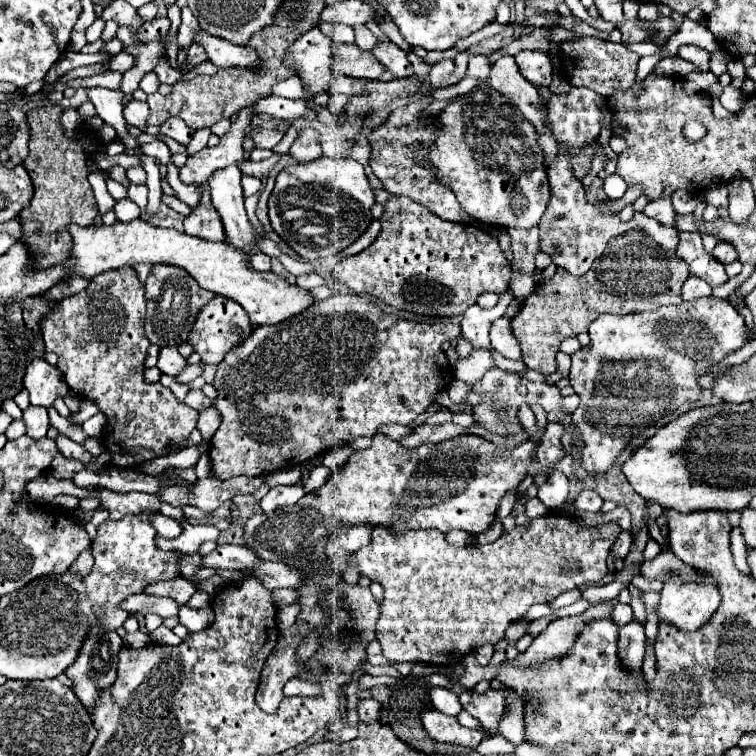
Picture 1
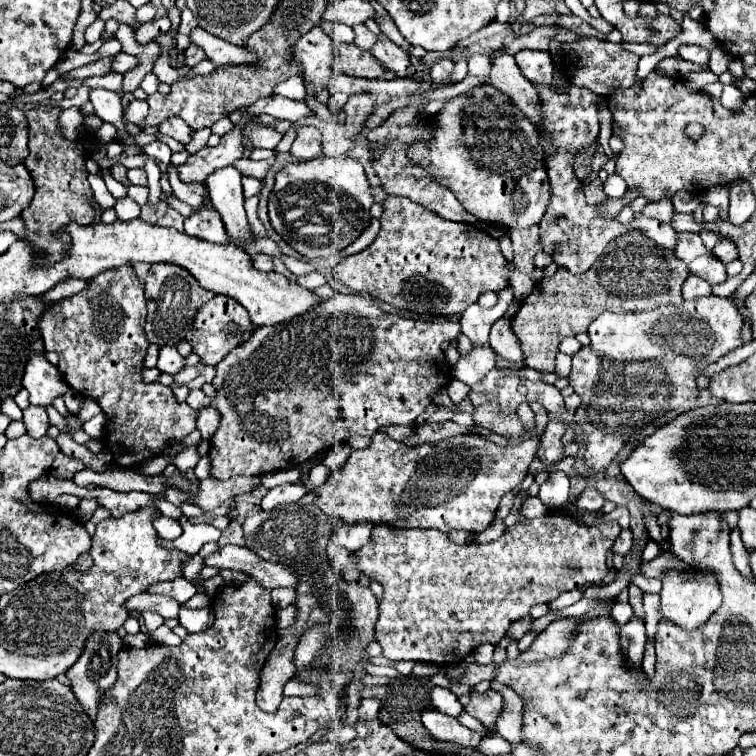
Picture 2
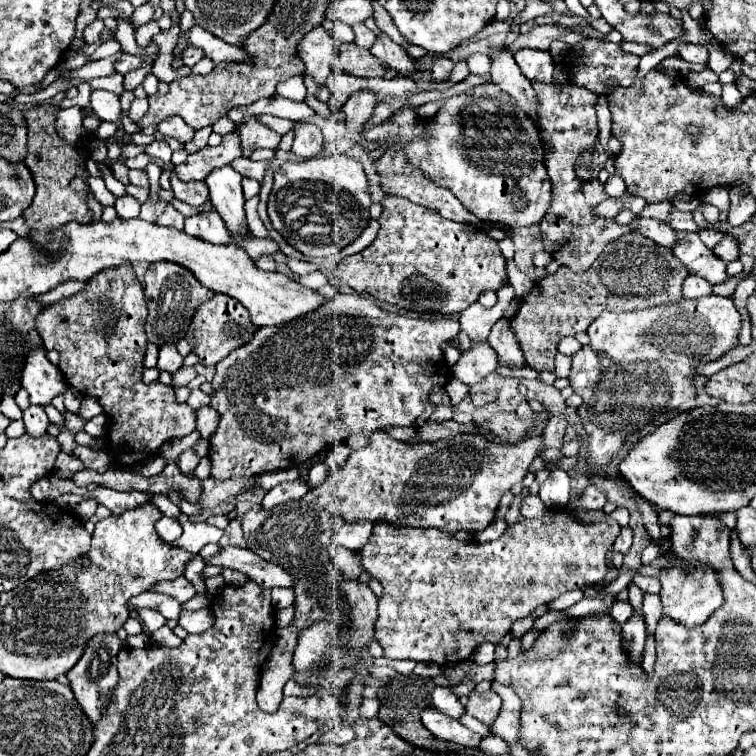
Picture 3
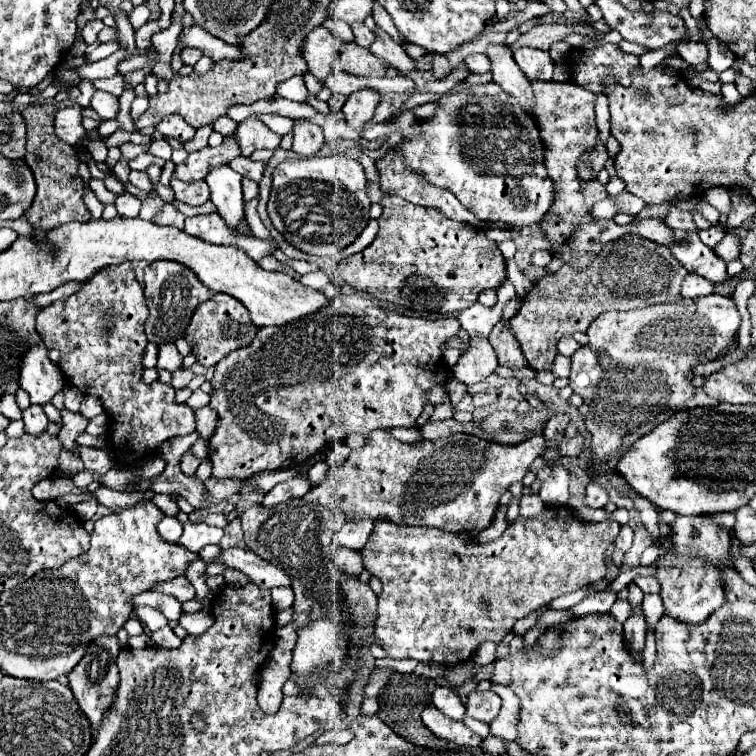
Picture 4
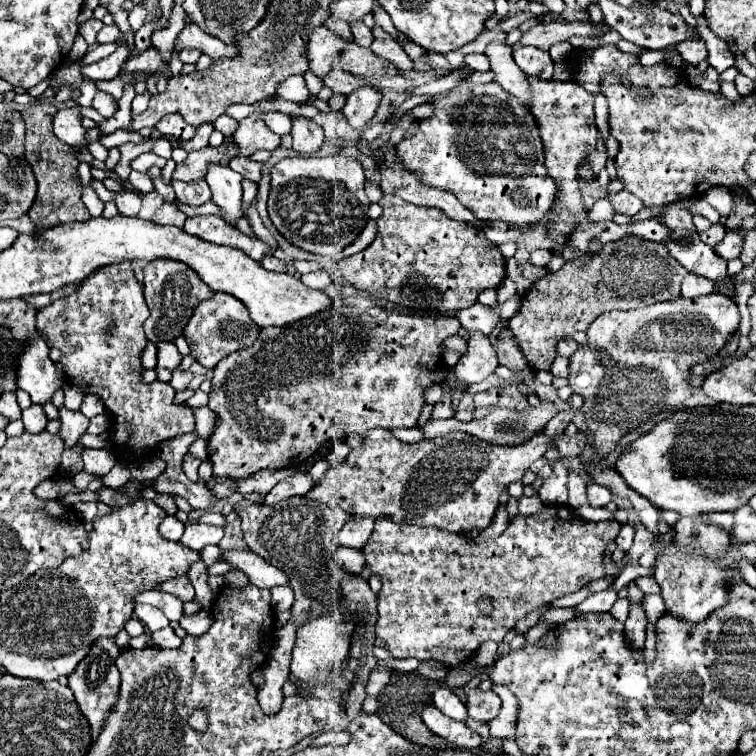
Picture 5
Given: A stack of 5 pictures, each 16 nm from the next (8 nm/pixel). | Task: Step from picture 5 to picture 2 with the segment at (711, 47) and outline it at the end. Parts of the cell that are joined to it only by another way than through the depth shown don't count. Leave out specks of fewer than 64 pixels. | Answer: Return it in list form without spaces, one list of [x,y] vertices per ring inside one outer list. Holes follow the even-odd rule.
[[[716,46],[712,52],[710,52],[710,70],[720,76],[722,72],[728,70],[728,64],[730,64],[732,56],[728,56],[720,46]]]

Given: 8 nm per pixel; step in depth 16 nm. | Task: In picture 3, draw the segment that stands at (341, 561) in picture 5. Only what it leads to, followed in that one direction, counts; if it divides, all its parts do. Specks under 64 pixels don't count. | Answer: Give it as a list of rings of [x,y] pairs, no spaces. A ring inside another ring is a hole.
[[[340,548],[336,552],[336,556],[332,558],[332,562],[336,564],[336,568],[340,572],[346,574],[348,580],[358,580],[358,576],[360,576],[362,570],[360,570],[360,558],[354,552],[348,552],[346,548]]]

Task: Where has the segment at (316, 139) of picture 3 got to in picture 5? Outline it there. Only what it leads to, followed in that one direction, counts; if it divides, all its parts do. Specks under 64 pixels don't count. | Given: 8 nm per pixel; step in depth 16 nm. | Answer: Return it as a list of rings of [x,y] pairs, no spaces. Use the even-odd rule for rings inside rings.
[[[292,118],[292,138],[294,138],[294,152],[298,154],[314,154],[320,150],[324,132],[318,124],[306,118]]]

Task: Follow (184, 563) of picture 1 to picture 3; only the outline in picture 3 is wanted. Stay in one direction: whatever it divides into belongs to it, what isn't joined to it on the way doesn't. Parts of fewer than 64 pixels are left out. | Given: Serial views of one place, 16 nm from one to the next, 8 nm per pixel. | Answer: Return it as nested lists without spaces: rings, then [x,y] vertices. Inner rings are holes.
[[[196,554],[196,556],[188,562],[188,568],[184,568],[184,578],[188,578],[188,580],[194,584],[194,588],[196,588],[198,594],[208,594],[208,592],[206,592],[206,586],[204,586],[204,578],[202,578],[204,566],[206,566],[206,564],[204,564],[202,556]]]

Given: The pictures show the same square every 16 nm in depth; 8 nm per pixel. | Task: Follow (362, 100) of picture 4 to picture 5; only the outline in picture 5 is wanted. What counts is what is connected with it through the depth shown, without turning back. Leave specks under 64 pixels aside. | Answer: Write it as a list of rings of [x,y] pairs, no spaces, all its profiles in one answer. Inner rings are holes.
[[[362,86],[348,96],[344,106],[344,116],[352,128],[366,128],[366,124],[374,118],[374,112],[380,104],[380,92],[372,86]]]

